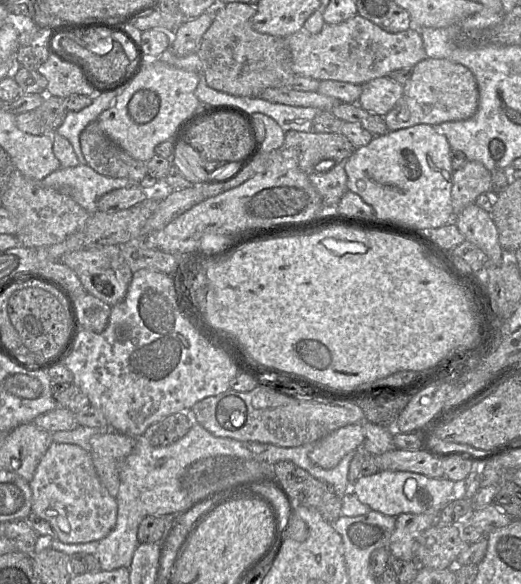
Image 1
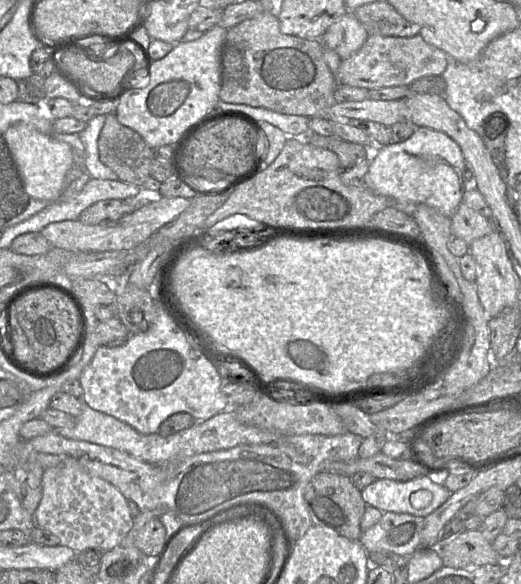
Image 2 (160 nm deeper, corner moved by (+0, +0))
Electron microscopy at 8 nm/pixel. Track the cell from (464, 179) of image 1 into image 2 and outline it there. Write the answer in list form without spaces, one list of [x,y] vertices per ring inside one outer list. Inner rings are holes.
[[[462,202],[451,215],[451,230],[454,236],[470,245],[474,240],[494,231],[495,227],[491,219]]]

